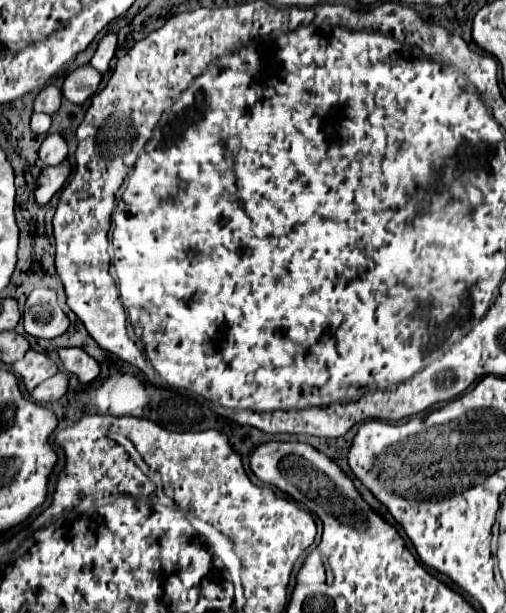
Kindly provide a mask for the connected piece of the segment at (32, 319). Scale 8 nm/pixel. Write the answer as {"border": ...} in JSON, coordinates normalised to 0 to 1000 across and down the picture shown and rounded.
{"border":[[[67,473],[47,502],[47,535],[51,545],[67,551],[115,551],[138,532],[134,515],[115,499],[115,486],[107,473]]]}

